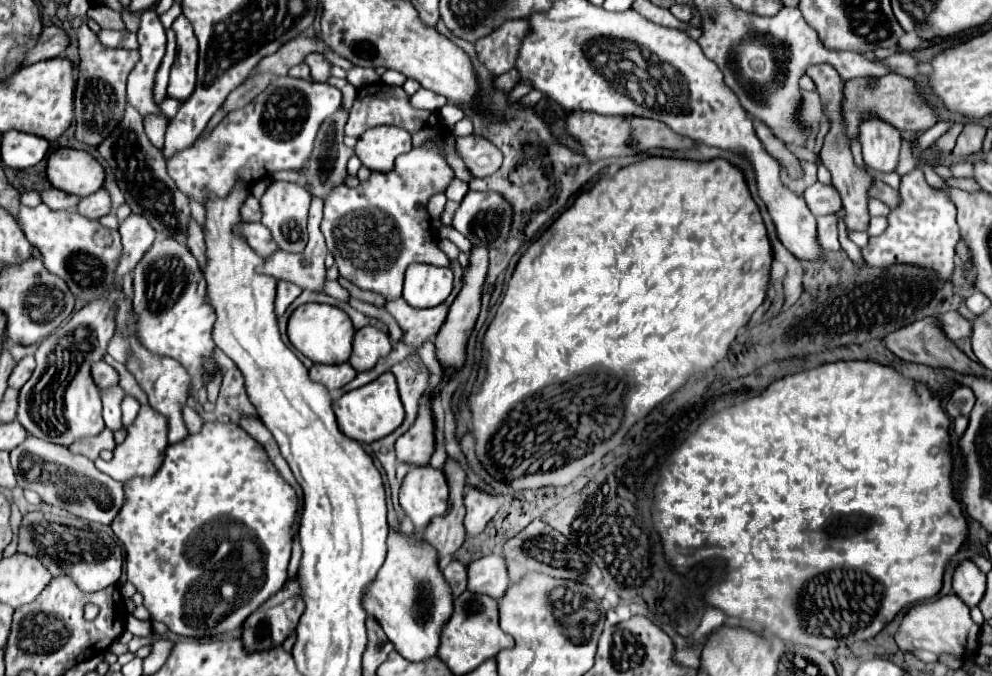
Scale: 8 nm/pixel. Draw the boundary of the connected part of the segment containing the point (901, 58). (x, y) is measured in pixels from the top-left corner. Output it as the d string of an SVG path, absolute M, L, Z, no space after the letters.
M895 53L887 59L887 65L893 73L899 73L899 75L905 75L905 77L915 77L919 73L917 69L917 59L911 55L911 53Z

